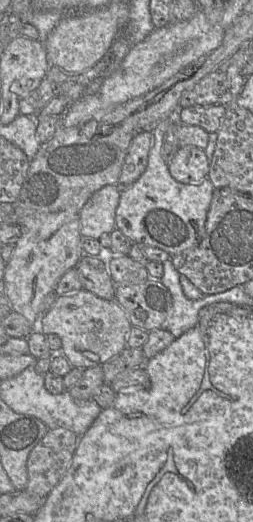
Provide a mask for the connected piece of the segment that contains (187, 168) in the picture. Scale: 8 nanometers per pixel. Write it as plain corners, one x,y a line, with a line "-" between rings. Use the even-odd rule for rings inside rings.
195,146
180,147
169,164
170,175
178,182
196,184
208,177
209,159
203,149

